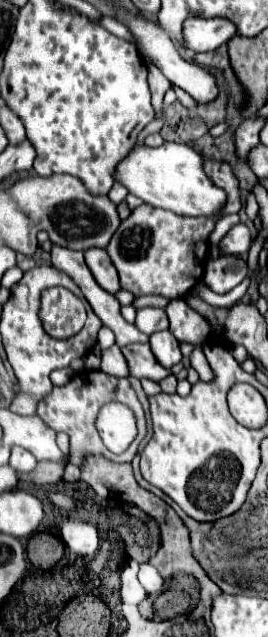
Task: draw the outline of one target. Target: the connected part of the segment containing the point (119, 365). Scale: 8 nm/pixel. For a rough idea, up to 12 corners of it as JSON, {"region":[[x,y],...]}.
{"region":[[120,347],[102,351],[100,371],[128,377]]}

